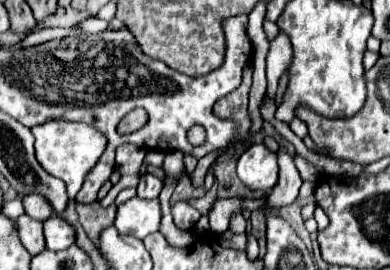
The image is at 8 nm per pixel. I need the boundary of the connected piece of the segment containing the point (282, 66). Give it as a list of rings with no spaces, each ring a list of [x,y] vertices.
[[[280,30],[276,38],[270,40],[270,50],[266,56],[266,78],[268,78],[268,88],[266,88],[266,100],[272,100],[276,94],[276,86],[280,76],[288,70],[288,62],[292,60],[292,46],[288,36]]]

